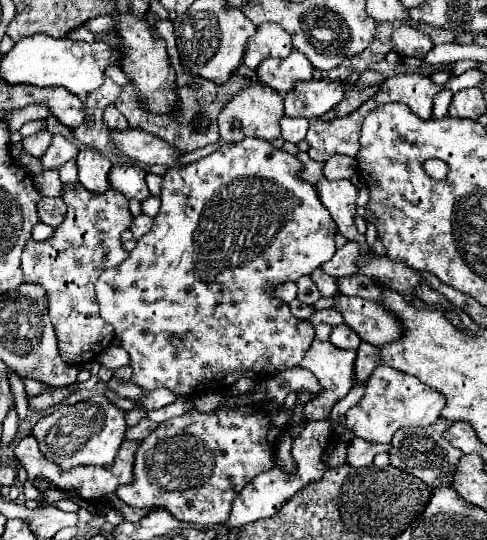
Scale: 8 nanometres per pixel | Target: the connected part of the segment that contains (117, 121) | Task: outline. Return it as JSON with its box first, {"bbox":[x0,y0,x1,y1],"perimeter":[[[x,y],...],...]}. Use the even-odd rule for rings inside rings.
{"bbox":[104,104,128,130],"perimeter":[[[112,104],[104,110],[104,122],[106,122],[106,126],[108,126],[110,130],[116,130],[116,128],[126,130],[126,128],[128,128],[126,118],[124,118],[124,116],[118,112],[118,108],[112,106]]]}

